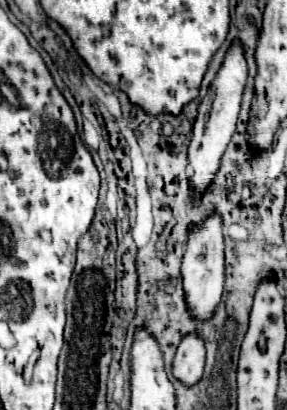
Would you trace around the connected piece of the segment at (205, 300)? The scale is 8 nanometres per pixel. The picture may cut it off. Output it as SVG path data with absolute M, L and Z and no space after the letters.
M212 213L208 221L190 231L182 261L182 283L190 315L198 321L208 321L220 303L224 287L224 227L220 213Z

